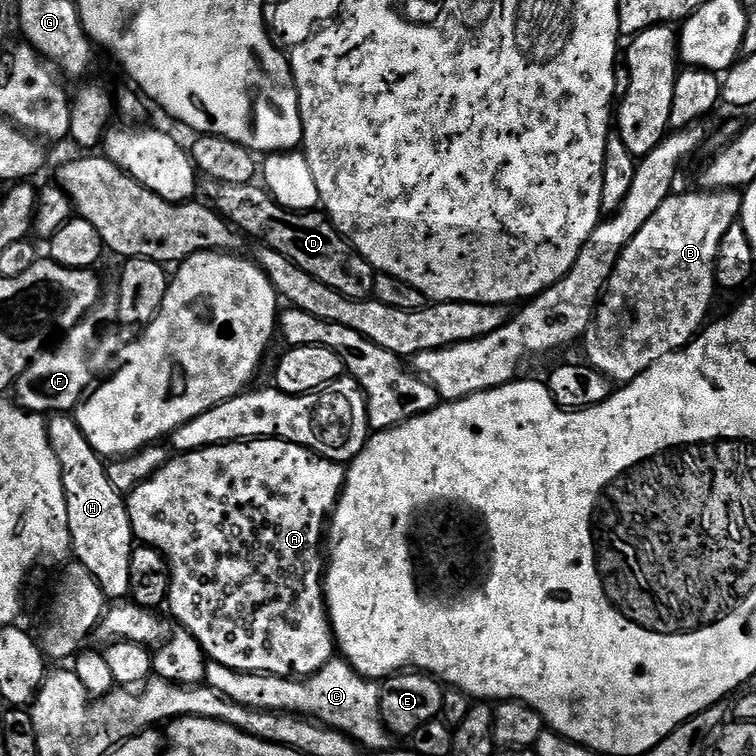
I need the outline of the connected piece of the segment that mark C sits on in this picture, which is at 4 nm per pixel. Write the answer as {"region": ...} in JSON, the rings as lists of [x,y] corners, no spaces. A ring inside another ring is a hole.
{"region":[[[343,658],[332,659],[329,664],[322,666],[322,670],[307,677],[306,682],[300,678],[287,676],[264,676],[261,672],[239,672],[230,670],[221,664],[209,663],[206,683],[209,688],[221,692],[227,700],[238,702],[242,706],[271,712],[294,712],[318,720],[327,728],[336,728],[339,732],[345,732],[351,740],[356,741],[361,749],[369,748],[372,752],[384,752],[394,743],[392,733],[388,731],[388,727],[384,725],[384,720],[380,717],[380,684],[359,676]]]}

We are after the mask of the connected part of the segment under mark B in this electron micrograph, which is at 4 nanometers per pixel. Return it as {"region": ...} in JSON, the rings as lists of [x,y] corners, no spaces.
{"region":[[[695,190],[685,196],[673,194],[654,210],[650,222],[634,234],[634,238],[622,250],[614,266],[614,274],[608,279],[607,289],[596,305],[596,315],[592,318],[592,327],[583,341],[587,363],[597,368],[603,376],[617,385],[628,384],[638,378],[654,362],[666,358],[672,352],[692,343],[699,337],[712,308],[712,299],[718,293],[716,282],[716,255],[718,242],[730,230],[732,224],[740,219],[741,193],[736,190],[727,192],[709,192]]]}

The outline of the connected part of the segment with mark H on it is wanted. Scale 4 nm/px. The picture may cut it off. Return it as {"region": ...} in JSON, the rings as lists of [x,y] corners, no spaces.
{"region":[[[52,414],[47,417],[47,421],[50,446],[54,446],[54,458],[58,458],[62,486],[66,494],[66,514],[72,539],[71,555],[74,557],[75,563],[86,566],[86,570],[90,570],[90,574],[94,574],[98,586],[102,586],[105,597],[109,601],[123,601],[130,590],[130,554],[134,547],[128,501],[121,492],[114,490],[114,482],[110,482],[105,461],[94,450],[94,446],[90,446],[90,442],[86,442],[86,434],[82,434],[75,415]]]}

